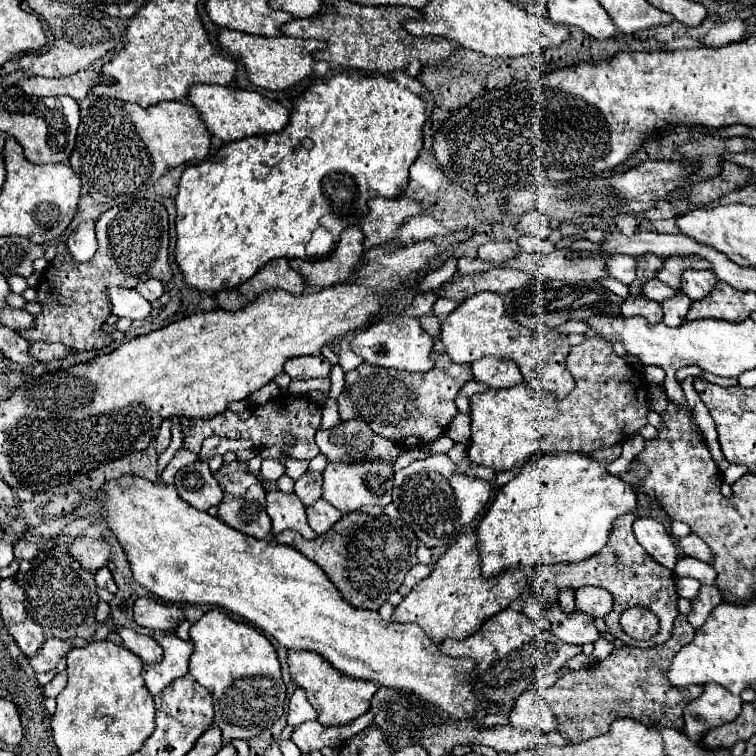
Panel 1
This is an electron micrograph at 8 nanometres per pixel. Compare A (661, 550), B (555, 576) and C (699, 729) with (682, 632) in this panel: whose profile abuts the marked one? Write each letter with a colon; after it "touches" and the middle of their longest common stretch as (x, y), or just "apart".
A: apart
B: touches (648, 647)
C: touches (683, 717)

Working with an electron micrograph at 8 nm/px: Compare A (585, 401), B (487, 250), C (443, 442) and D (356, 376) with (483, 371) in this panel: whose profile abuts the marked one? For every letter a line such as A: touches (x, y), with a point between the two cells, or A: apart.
A: touches (506, 387)
B: apart
C: apart
D: touches (471, 371)

